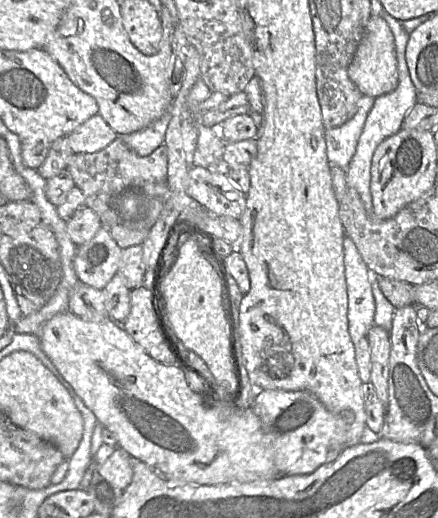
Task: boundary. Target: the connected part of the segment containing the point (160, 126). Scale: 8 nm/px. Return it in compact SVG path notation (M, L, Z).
M166 112L148 127L126 135L118 135L123 142L139 156L148 156L164 144L165 134L171 119Z

